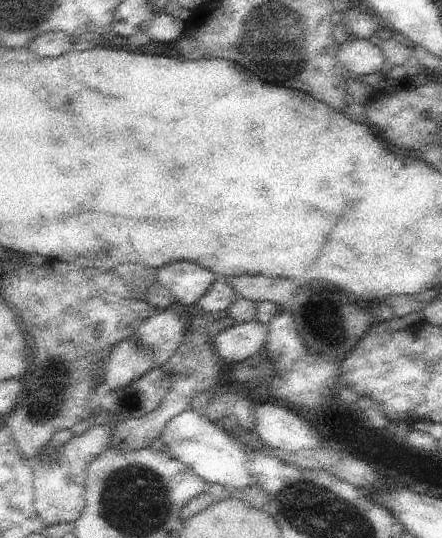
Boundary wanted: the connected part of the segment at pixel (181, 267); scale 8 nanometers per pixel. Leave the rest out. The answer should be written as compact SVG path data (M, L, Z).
M173 261L159 268L158 281L175 295L179 306L195 306L211 288L217 273L189 261Z

